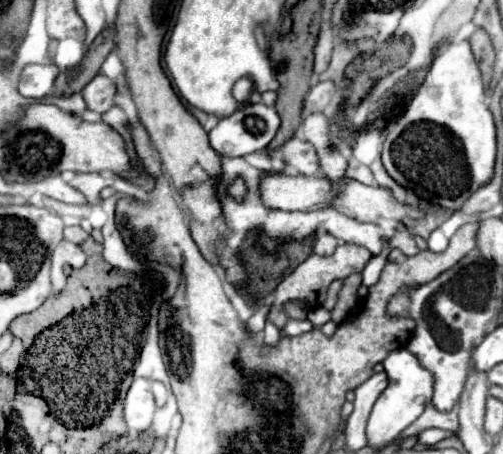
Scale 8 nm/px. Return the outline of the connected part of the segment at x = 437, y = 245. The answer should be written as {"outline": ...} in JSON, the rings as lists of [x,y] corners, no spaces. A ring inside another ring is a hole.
{"outline":[[[435,229],[435,231],[431,233],[431,237],[429,237],[429,251],[433,251],[433,253],[445,251],[447,243],[449,243],[449,239],[443,235],[443,231],[441,231],[441,229]]]}

